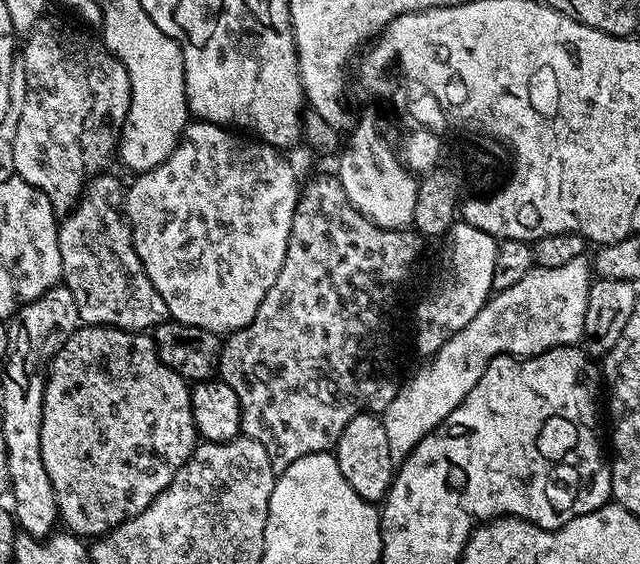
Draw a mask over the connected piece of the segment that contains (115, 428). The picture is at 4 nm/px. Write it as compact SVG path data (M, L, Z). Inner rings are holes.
M93 325L79 326L78 330L64 341L64 345L54 355L45 370L46 388L44 389L44 405L42 406L42 420L40 421L40 457L44 457L44 469L48 471L48 481L52 481L52 489L56 493L56 505L63 524L67 523L69 530L79 537L101 537L114 527L119 527L124 521L144 513L148 505L152 505L155 497L176 477L180 465L188 461L194 451L200 436L194 426L192 401L190 400L191 384L182 375L168 367L160 359L154 336L141 331L125 331L119 327L95 327Z

